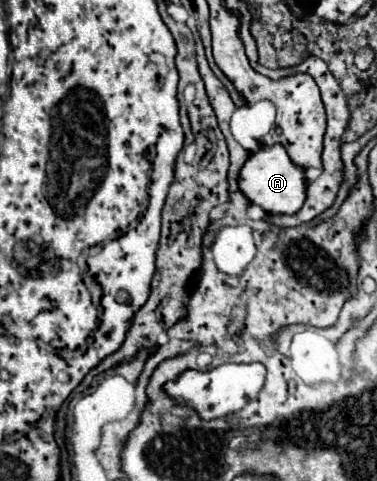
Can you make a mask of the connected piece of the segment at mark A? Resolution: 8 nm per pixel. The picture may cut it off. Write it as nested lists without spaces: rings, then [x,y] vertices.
[[[280,143],[272,147],[262,147],[260,151],[248,155],[238,175],[238,187],[250,203],[260,205],[266,213],[286,213],[286,215],[292,215],[302,207],[306,191],[304,173],[290,161],[288,153]]]

